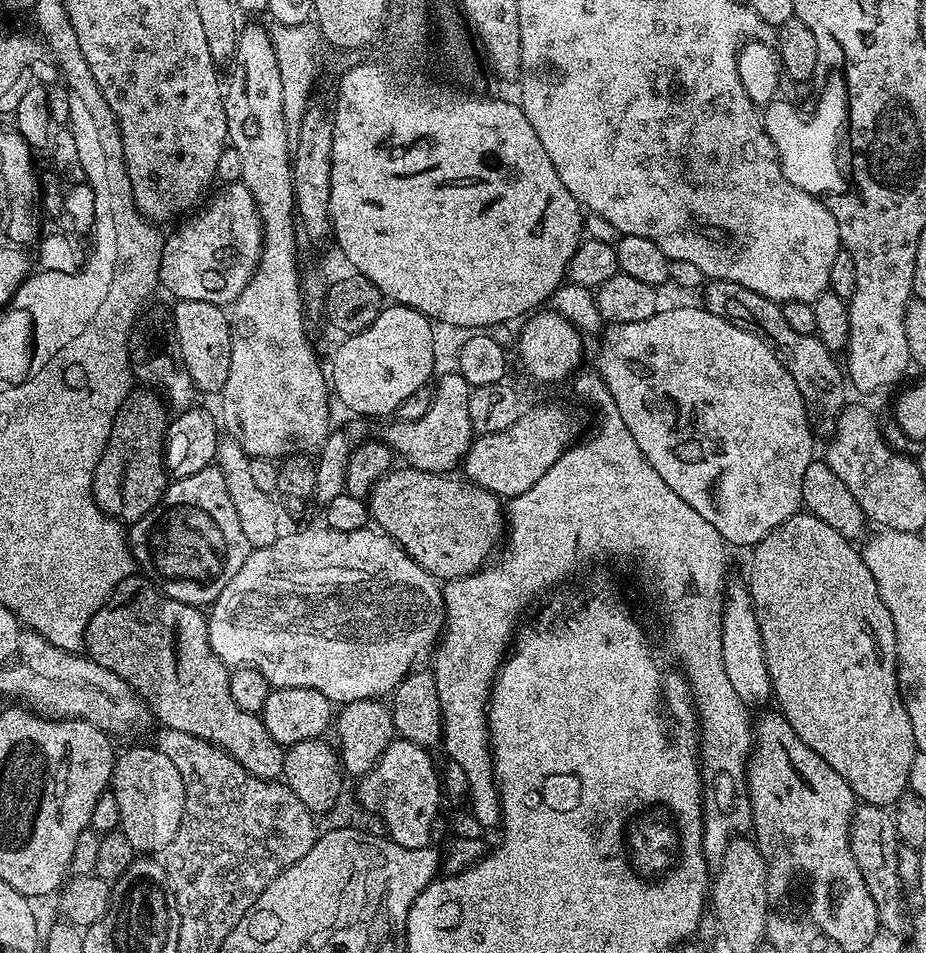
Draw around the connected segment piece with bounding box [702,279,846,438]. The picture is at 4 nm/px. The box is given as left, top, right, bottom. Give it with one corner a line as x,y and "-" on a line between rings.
709,279
702,289
703,307
708,309
710,314
714,314
718,318
726,318
726,322
734,322
734,326
738,326
738,330
746,330
750,334
754,334
758,338
762,338
762,342
766,342
766,346
770,346
774,350
774,354
784,363
786,370
790,370
790,378
794,378
794,382
798,386
798,394
802,394
804,405
808,407
808,415
810,423
817,437
831,437
836,431
836,419
840,417
841,412
846,407
846,399
844,400
844,384
846,388
846,376
836,365
837,358
834,352
820,341
817,335
797,334
792,327
786,322
786,318
782,318
782,310
780,304
770,298
762,298
762,294
754,294
754,290
746,290
746,286
738,286
738,282
730,282
729,280

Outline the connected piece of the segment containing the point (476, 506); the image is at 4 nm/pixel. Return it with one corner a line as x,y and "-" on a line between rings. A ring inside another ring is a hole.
396,466
370,493
370,516
375,527
398,542
422,570
440,582
480,571
497,551
496,543
506,536
506,508
501,497
471,482
452,478
439,472

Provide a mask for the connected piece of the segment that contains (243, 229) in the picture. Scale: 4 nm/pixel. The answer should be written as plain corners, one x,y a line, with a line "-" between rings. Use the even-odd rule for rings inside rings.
242,182
231,183
208,204
205,216
188,220
177,232
167,233
162,246
159,287
165,288
176,300
231,305
246,290
246,282
256,269
257,257
236,253
236,232
248,236
260,227
260,216
250,190

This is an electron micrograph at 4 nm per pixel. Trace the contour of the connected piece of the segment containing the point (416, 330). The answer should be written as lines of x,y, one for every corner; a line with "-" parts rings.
392,304
380,309
378,318
361,332
351,333
340,344
336,357
330,368
330,384
334,396
341,400
352,412
360,416
388,416
395,413
414,394
414,390
425,387
433,379
432,363
434,362
434,338
431,337
433,321
423,316
418,310
401,304

